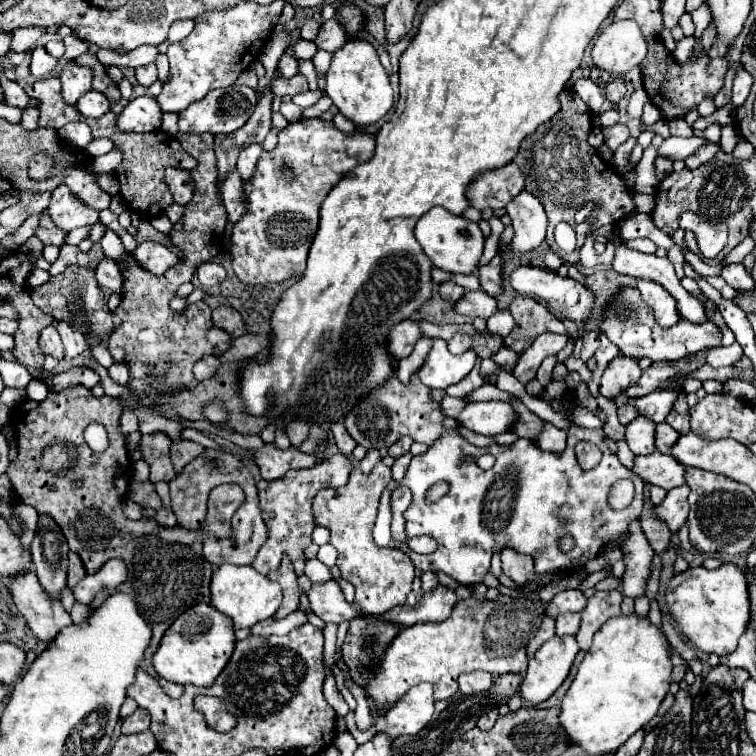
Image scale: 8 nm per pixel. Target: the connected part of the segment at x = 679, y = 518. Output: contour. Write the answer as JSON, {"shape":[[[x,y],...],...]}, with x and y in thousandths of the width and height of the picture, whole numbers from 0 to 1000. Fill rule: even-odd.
{"shape":[[[903,640],[898,646],[885,648],[882,659],[872,669],[866,669],[866,680],[885,693],[888,704],[896,704],[909,688],[909,680],[911,680],[909,656],[911,656],[911,643]]]}

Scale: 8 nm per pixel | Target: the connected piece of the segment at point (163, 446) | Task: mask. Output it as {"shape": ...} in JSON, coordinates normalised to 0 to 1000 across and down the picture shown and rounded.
{"shape":[[[216,571],[187,579],[184,598],[187,598],[187,606],[200,619],[200,638],[210,638],[210,635],[224,638],[231,630],[231,622],[224,608],[224,590],[226,590],[226,582]]]}

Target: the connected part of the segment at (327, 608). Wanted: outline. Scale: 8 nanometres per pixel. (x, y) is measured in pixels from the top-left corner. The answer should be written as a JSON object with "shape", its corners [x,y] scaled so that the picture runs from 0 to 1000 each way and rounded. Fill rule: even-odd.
{"shape":[[[435,767],[427,772],[414,772],[406,786],[409,786],[411,807],[427,823],[451,825],[451,823],[462,823],[478,812],[467,799],[462,799],[456,794],[456,788],[443,767]]]}

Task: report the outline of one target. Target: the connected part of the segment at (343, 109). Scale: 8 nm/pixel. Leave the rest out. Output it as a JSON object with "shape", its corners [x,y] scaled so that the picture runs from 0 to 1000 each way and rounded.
{"shape":[[[462,50],[456,61],[440,69],[430,122],[448,143],[448,148],[456,151],[472,167],[499,161],[520,143],[520,116],[515,111],[515,101],[504,87],[493,58],[480,50]]]}

